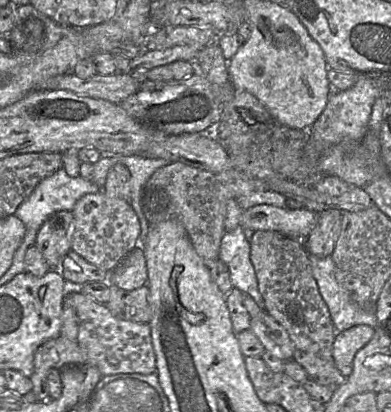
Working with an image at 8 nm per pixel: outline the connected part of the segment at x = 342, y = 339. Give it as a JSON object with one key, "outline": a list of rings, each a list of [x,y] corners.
{"outline":[[[360,324],[338,332],[333,343],[333,359],[337,369],[346,378],[353,370],[356,353],[373,337],[374,328]]]}

